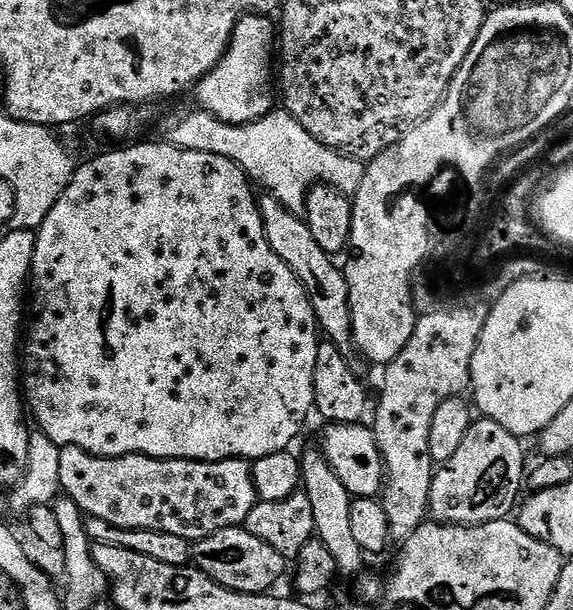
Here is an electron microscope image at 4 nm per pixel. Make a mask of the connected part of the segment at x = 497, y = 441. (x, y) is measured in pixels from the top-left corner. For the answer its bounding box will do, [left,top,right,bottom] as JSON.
[428,417,527,527]

